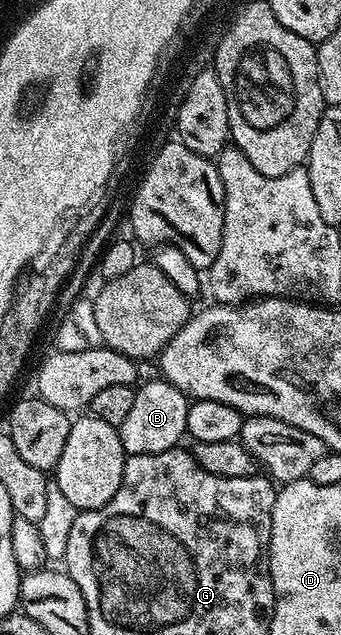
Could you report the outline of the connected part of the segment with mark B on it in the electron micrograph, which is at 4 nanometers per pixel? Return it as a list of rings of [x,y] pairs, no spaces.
[[[157,379],[143,382],[136,389],[132,410],[118,427],[125,454],[154,455],[177,448],[183,442],[180,440],[185,440],[188,431],[186,415],[189,404],[187,395],[178,391],[178,387],[174,387],[169,381]]]

